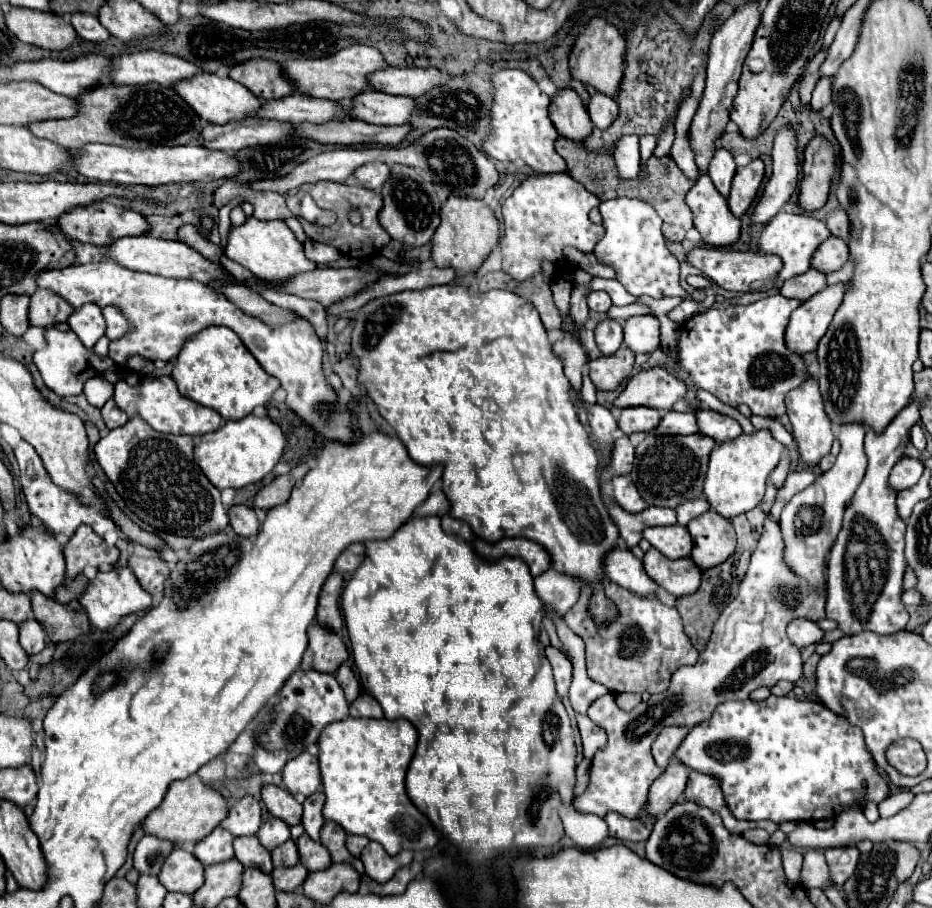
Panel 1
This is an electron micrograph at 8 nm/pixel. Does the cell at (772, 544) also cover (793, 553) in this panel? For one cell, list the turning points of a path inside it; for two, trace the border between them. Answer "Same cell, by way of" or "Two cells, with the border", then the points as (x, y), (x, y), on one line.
Two cells, with the border (779, 522), (784, 542), (783, 560), (785, 566), (794, 575), (797, 575), (797, 578), (803, 579), (814, 593), (826, 595)

